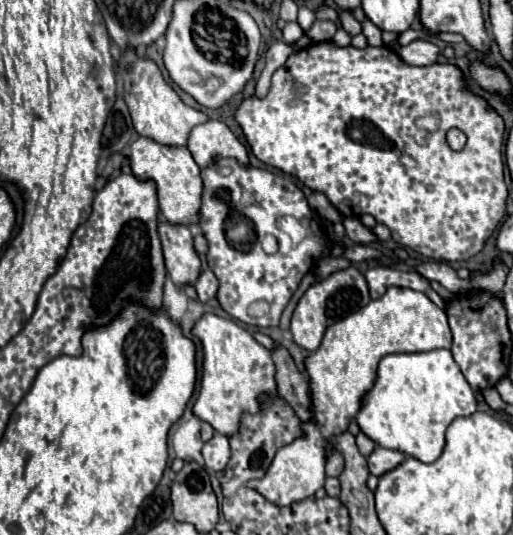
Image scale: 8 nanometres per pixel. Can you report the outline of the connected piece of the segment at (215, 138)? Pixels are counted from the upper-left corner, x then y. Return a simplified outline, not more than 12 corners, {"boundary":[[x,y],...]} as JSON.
{"boundary":[[222,121],[196,125],[188,139],[194,161],[234,157],[248,165],[246,147]]}

